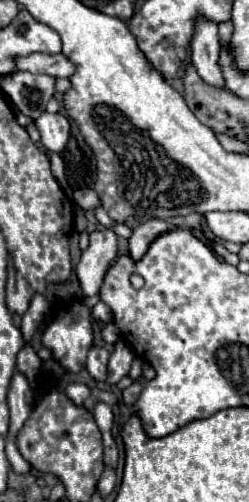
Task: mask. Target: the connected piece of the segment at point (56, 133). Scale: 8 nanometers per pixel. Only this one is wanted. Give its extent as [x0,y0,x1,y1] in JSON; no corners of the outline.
[35,111,71,153]

